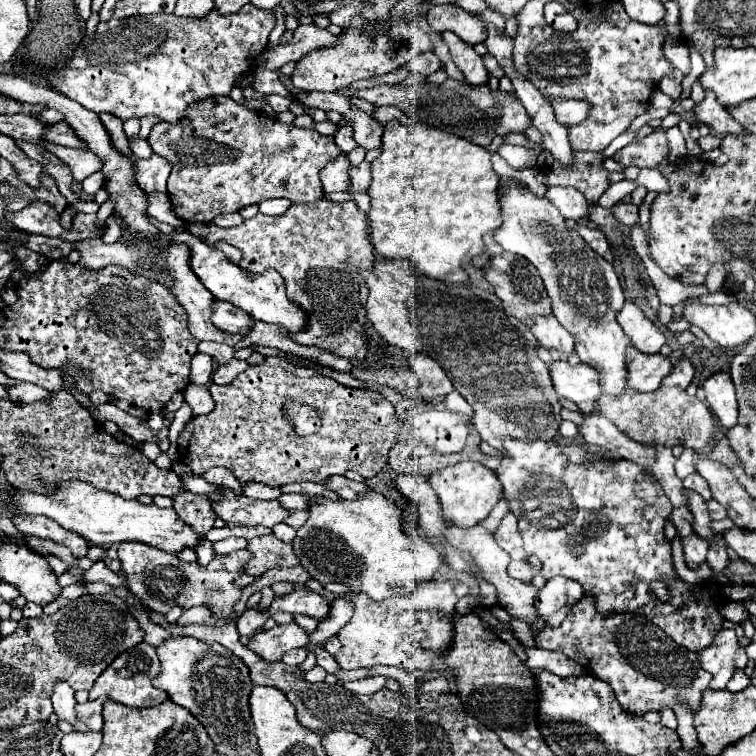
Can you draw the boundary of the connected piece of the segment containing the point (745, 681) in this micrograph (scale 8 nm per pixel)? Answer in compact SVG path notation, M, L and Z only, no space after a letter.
M736 668L736 672L734 672L732 680L728 682L728 686L726 686L726 688L728 688L730 692L740 692L740 690L742 690L742 688L746 688L746 686L750 686L750 678L748 678L742 670L738 670L738 668Z

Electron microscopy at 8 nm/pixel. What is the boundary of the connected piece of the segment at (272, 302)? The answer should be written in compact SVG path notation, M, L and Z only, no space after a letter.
M186 232L186 236L174 236L174 238L170 238L170 242L174 242L174 244L184 242L184 244L188 244L192 248L190 266L196 272L196 276L200 278L200 282L216 296L216 300L224 300L224 302L236 304L238 308L244 308L244 312L248 312L254 320L280 324L290 334L296 334L296 332L306 328L306 312L304 312L304 308L300 308L296 302L288 300L284 280L276 270L268 268L264 274L254 276L252 272L242 270L238 264L230 262L220 250L210 248L208 244L204 244L200 238L192 236L190 232Z

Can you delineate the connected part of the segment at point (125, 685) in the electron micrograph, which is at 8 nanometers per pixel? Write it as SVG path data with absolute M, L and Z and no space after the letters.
M140 642L138 646L134 646L132 650L122 652L96 680L94 688L90 690L90 700L96 700L100 696L108 696L114 702L120 702L124 706L132 706L132 708L144 708L144 706L158 706L162 704L168 694L164 690L158 690L150 684L150 680L160 672L160 660L156 656L154 646Z

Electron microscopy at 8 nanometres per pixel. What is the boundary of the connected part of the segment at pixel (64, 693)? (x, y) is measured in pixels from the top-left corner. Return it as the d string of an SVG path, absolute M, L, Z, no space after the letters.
M56 682L54 684L54 694L52 694L52 704L54 704L54 712L60 716L60 718L66 718L70 724L74 724L74 730L76 732L86 732L86 724L80 722L76 718L76 698L74 698L74 690L70 688L68 682Z

